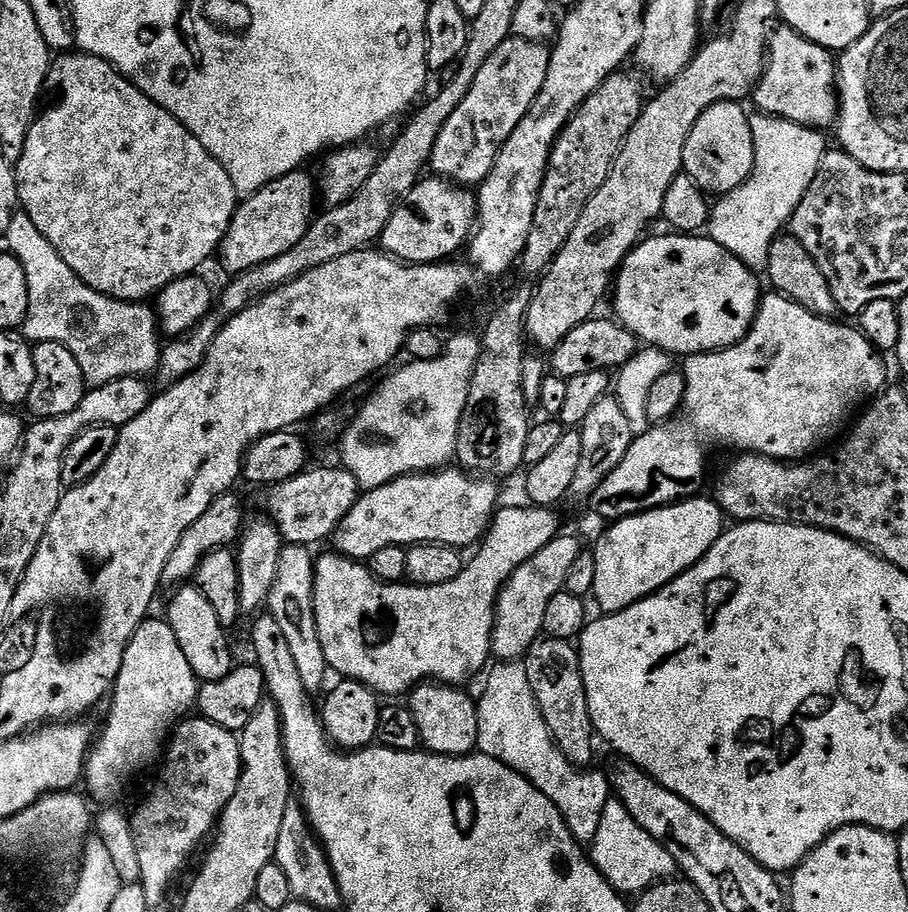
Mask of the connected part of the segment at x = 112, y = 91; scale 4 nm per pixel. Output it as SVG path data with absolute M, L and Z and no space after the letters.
M79 50L57 55L51 61L44 91L48 94L53 92L56 97L53 98L52 105L45 112L43 109L30 126L22 158L14 164L19 207L28 215L30 222L38 226L38 234L42 234L42 238L46 238L46 242L54 246L62 262L66 262L66 266L74 270L74 274L82 278L82 282L86 282L95 292L113 296L115 300L148 302L158 297L160 292L175 280L199 273L199 268L211 256L213 259L217 255L222 238L236 213L238 197L234 190L234 182L230 182L230 174L222 170L222 166L209 154L206 146L202 146L202 142L198 142L198 138L194 138L194 134L190 134L190 130L186 130L186 126L182 126L178 118L174 118L165 108L155 104L146 94L142 94L142 90L138 90L136 84L126 79L117 68L102 58Z

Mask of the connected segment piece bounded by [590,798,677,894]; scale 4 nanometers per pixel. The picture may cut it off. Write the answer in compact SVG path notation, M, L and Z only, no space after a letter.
M609 798L606 810L602 810L602 822L598 825L598 834L590 846L590 859L598 871L604 875L606 882L615 892L621 894L639 894L653 884L667 881L677 871L676 863L667 852L622 806L622 802Z

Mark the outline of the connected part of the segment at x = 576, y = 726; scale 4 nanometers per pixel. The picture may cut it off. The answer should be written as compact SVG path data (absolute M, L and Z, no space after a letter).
M541 638L533 642L522 663L530 678L530 690L534 690L538 710L542 710L542 718L558 750L577 768L587 769L591 765L588 763L592 760L594 729L577 645L567 640Z

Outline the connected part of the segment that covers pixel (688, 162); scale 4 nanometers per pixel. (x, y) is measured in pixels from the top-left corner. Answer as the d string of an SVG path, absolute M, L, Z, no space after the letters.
M723 100L710 106L694 122L690 138L686 138L683 171L706 194L730 193L742 186L752 173L754 166L754 138L749 113L744 113L745 105L734 100Z

